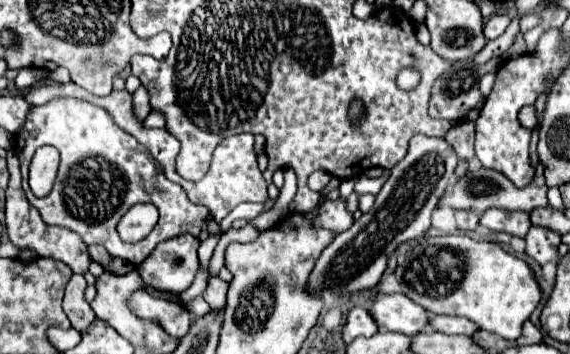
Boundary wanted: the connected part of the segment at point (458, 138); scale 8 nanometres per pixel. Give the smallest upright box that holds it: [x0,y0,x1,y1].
[445,121,475,161]

